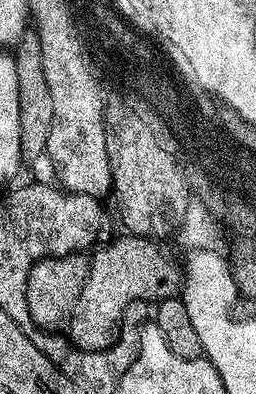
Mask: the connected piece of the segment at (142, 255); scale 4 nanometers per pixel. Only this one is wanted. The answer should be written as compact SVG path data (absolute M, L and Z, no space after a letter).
M123 236L109 250L97 249L95 252L70 254L67 258L44 260L32 267L28 287L28 307L32 321L41 330L55 332L68 339L81 350L106 350L116 343L124 320L126 308L132 302L155 304L175 298L182 290L182 270L175 266L155 241Z

